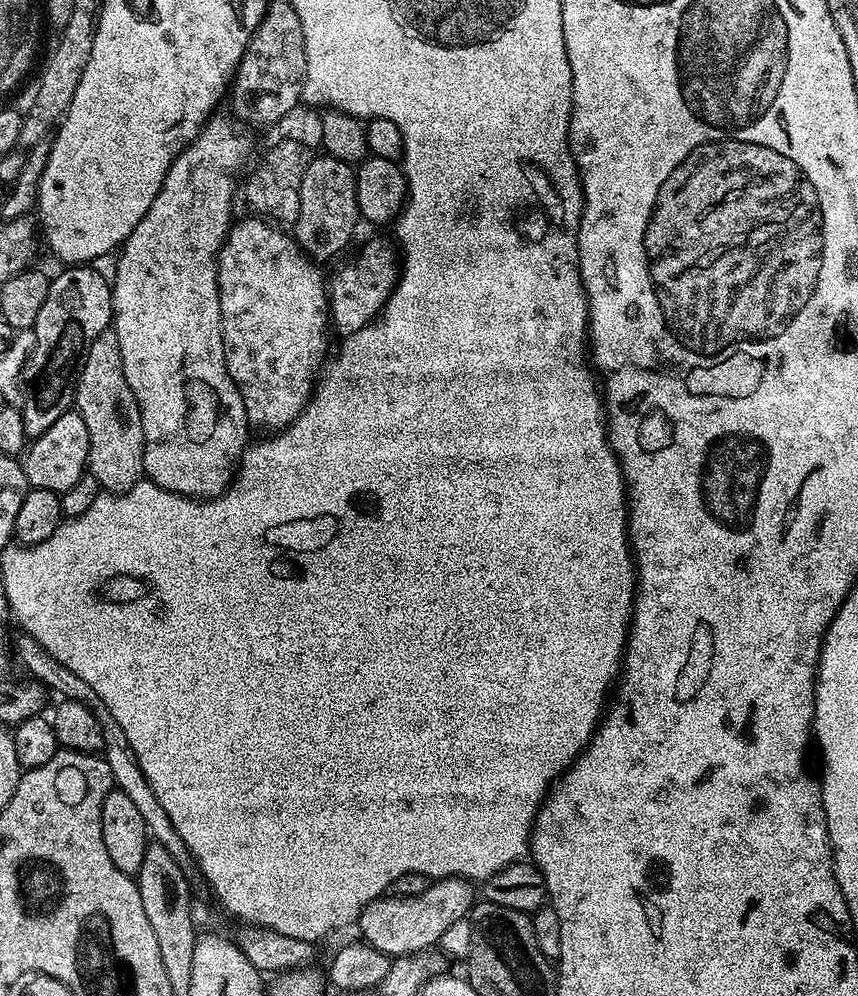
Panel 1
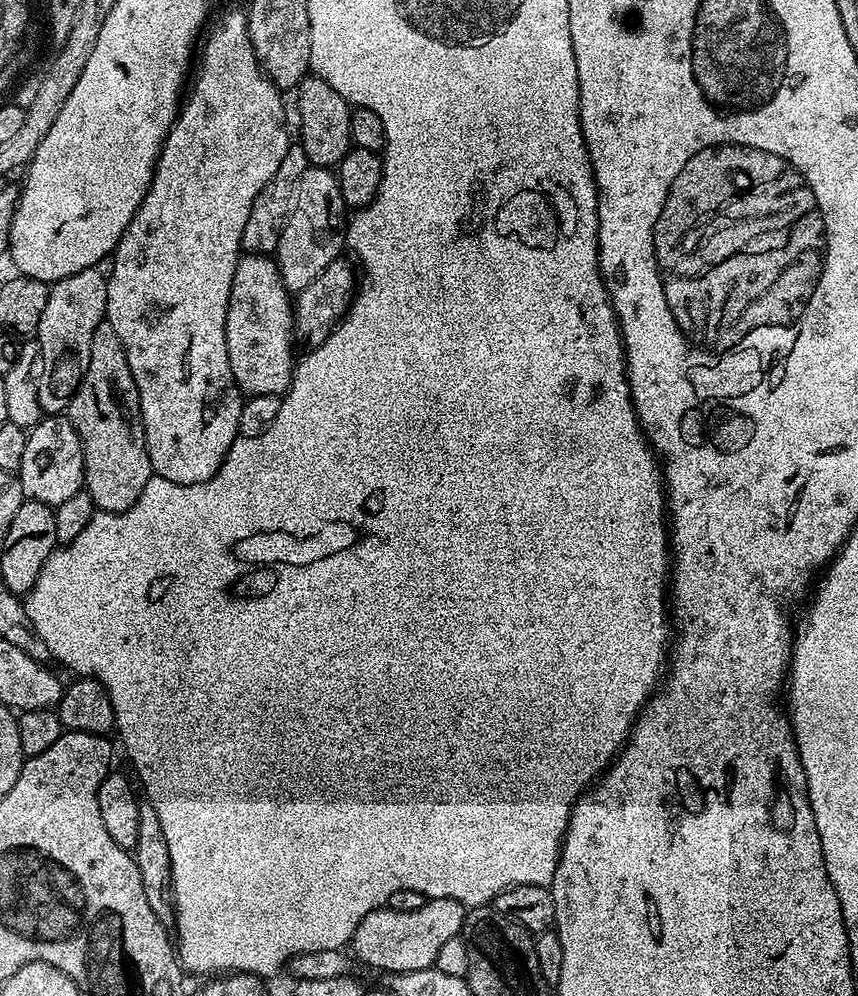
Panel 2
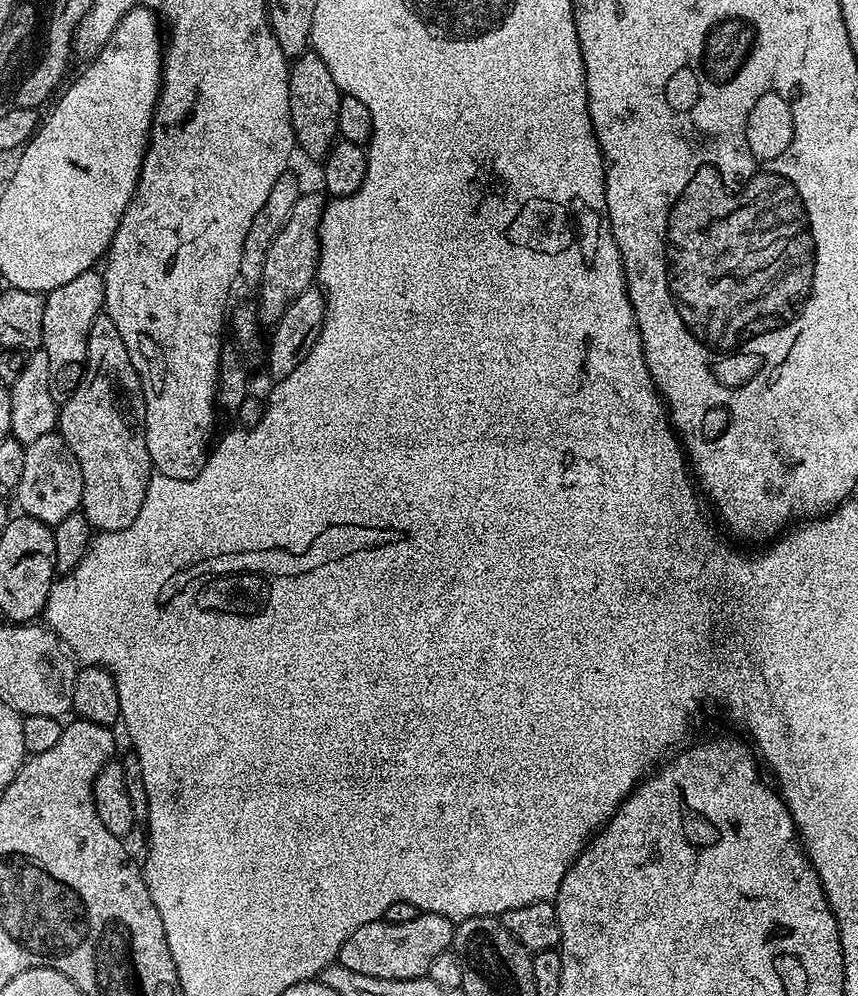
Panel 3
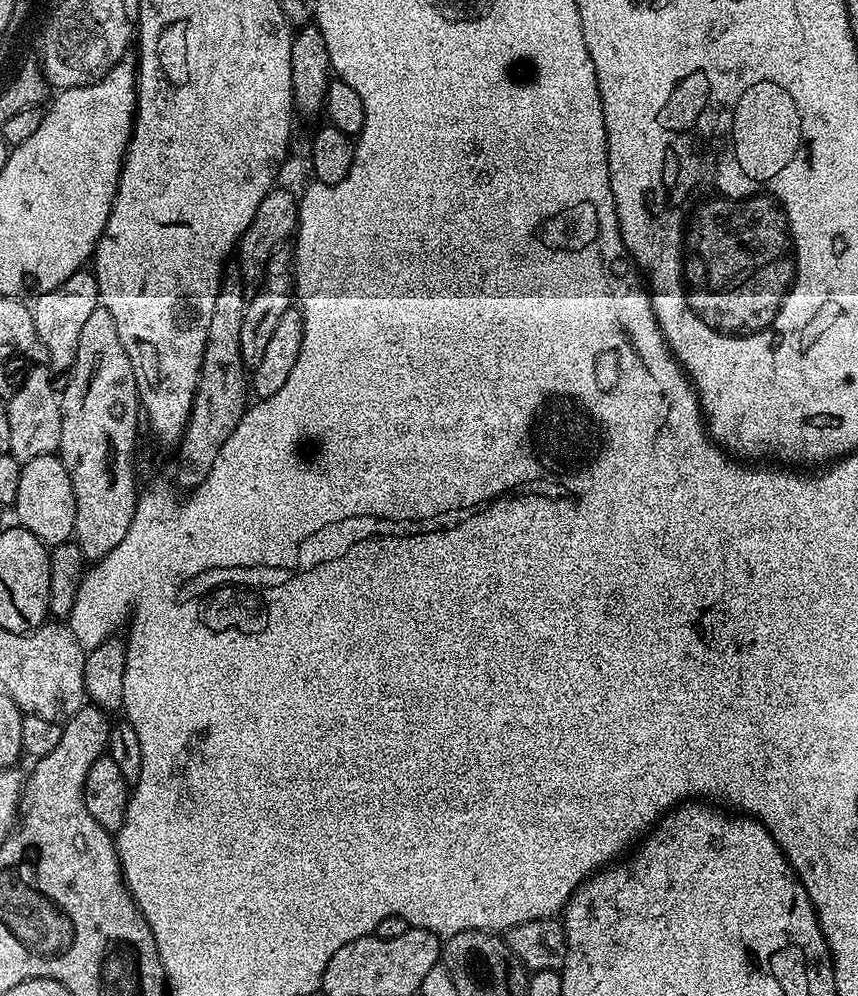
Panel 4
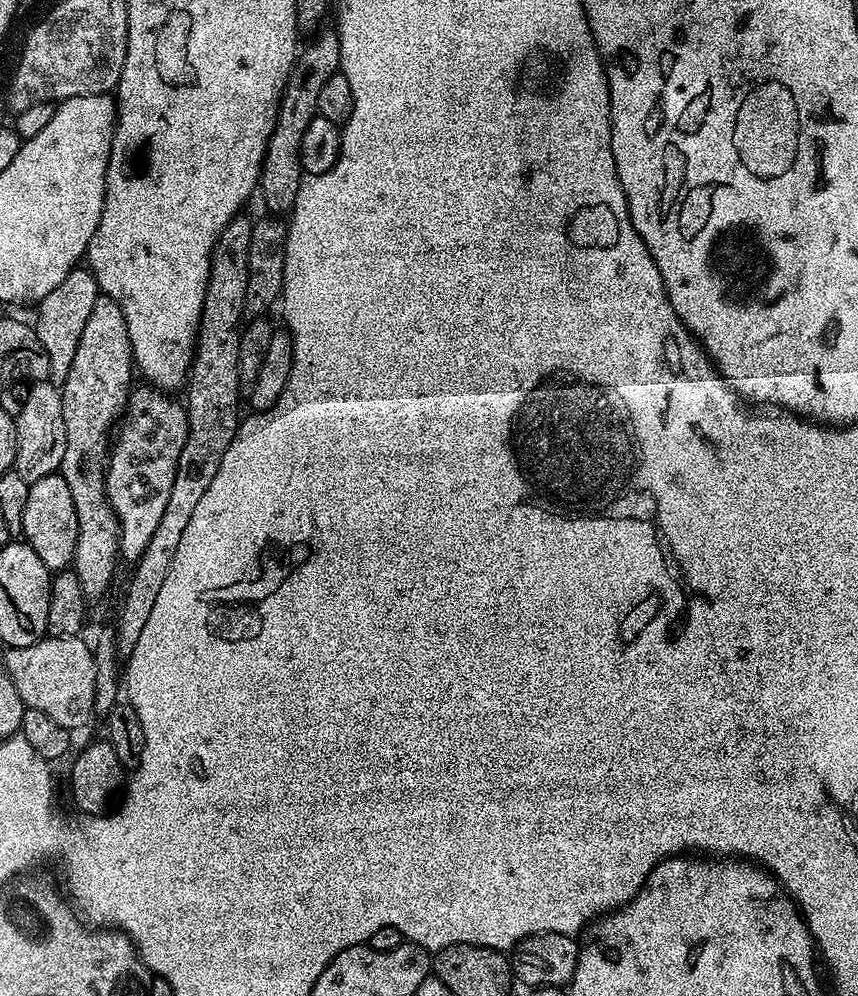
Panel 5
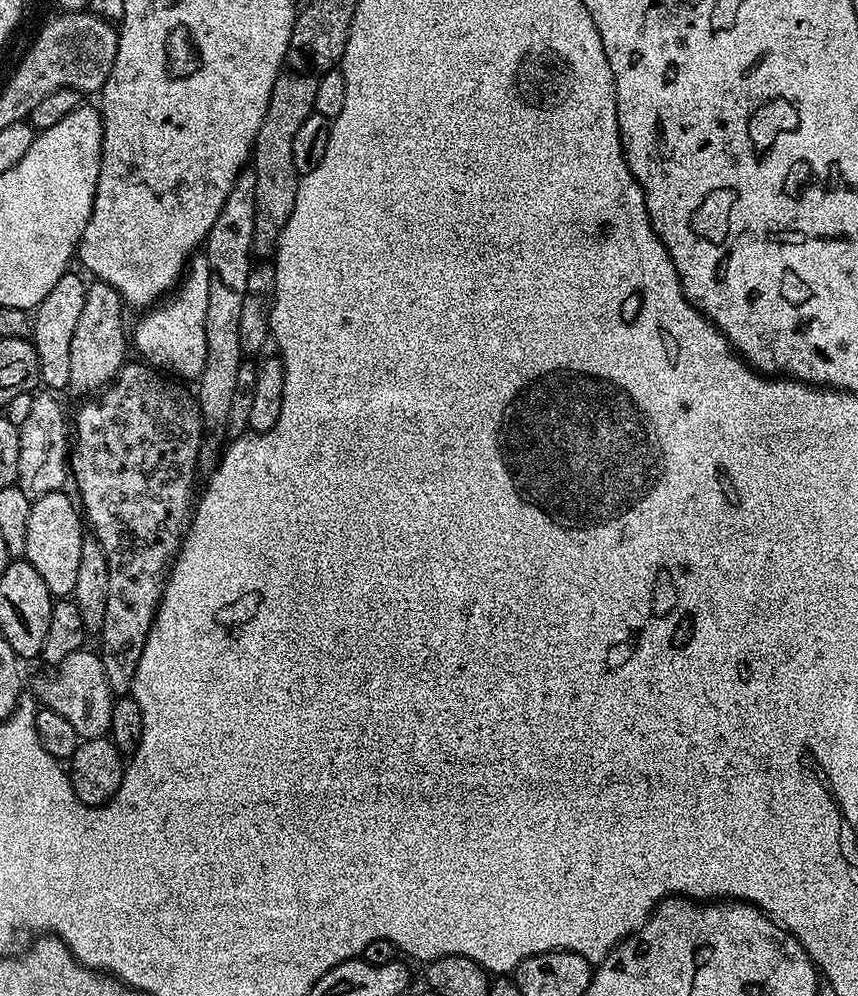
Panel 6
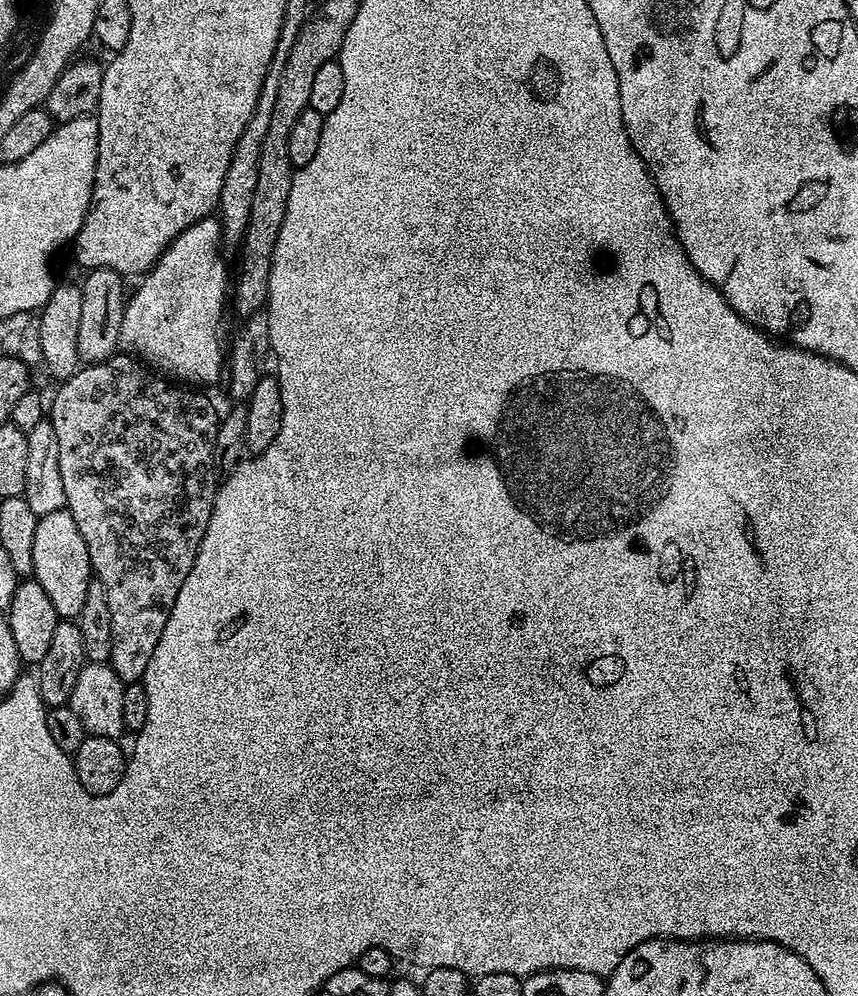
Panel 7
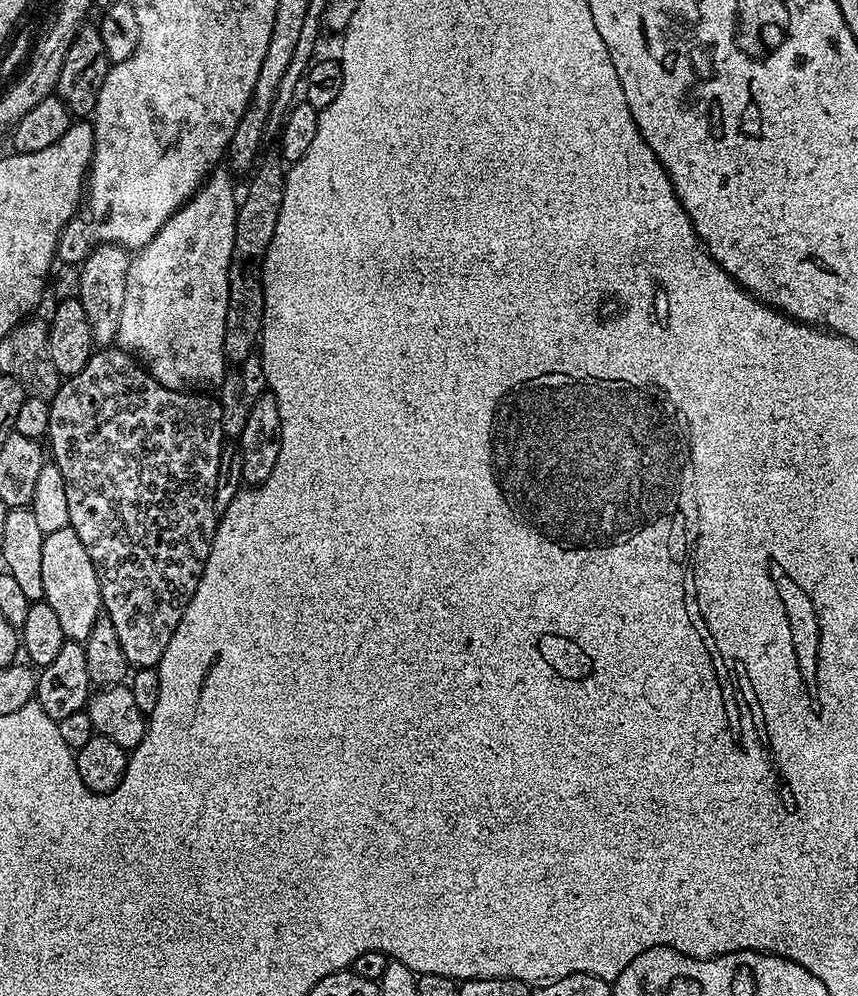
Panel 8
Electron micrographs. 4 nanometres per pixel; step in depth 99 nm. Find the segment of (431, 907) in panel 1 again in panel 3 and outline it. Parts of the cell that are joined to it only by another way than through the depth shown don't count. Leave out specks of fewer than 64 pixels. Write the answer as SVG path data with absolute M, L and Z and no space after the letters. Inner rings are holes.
M429 912L419 913L411 922L391 924L382 918L366 922L366 926L358 926L358 930L342 942L338 962L346 970L354 970L354 974L366 974L370 978L418 980L427 977L430 962L438 958L438 954L451 949L453 931L453 921Z

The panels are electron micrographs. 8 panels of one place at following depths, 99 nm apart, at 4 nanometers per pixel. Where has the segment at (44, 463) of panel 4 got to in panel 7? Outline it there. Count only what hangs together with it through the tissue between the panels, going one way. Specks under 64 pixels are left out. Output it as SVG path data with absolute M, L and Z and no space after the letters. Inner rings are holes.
M67 507L37 519L32 576L42 586L42 590L46 590L50 602L54 602L57 617L79 617L86 602L86 590L92 585L94 573L86 542L82 542L82 533L78 530L78 522L74 522Z

